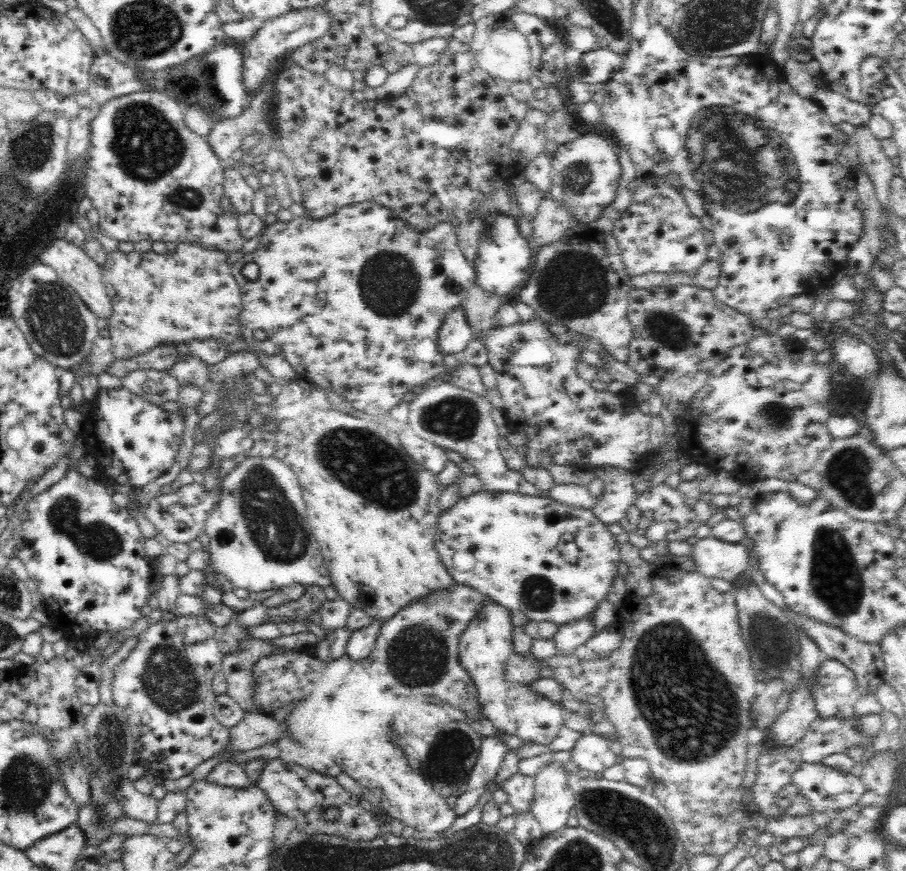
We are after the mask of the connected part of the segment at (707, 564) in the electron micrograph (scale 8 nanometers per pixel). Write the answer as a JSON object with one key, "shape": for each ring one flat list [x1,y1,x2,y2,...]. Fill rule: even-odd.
{"shape":[[712,536,705,539,693,540,694,550,692,550,692,560,700,575,709,578,723,578,724,580,734,581,740,573,749,571,748,549,740,543,730,543,718,540]]}

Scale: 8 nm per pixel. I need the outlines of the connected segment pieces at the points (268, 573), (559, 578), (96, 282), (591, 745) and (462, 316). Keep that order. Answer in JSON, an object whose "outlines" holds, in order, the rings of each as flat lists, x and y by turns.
{"outlines":[[[249,453,219,484,221,497,205,522,205,554,231,592,262,597,276,590,288,590,295,584,320,584,322,587,330,584,331,576,327,575,328,569,323,563,320,544,306,523,308,512,298,477,284,461,274,456,262,457]],[[471,486,456,501,456,504,447,511,442,511,437,518,438,526,435,534,436,551,440,555,444,566,455,581,455,584,469,586,482,594,485,594,490,600,502,605,511,612,519,612,526,615,528,620,542,622,550,621,562,626,570,624,578,619,592,617,594,610,601,600,609,598,619,591,618,566,620,566,621,555,620,546,616,542,615,536,608,531,608,525,600,522,592,510,578,507,567,506,554,501,550,495,548,497,526,496,524,493,517,492,490,492]],[[58,239,39,255,39,259,41,263,50,266,58,274,60,281,70,286,86,306,97,315,102,324,105,324,112,316,113,308,101,276,100,258,90,252,87,247,79,247,65,239]],[[584,733,570,750,571,766,578,767,581,774,599,776,604,770,617,764,617,756,610,747,611,744,601,734]],[[462,306,450,310,438,334,437,343,440,352,451,360,454,353,460,353,473,339,474,335,472,329,468,327,466,312,463,311]]]}

